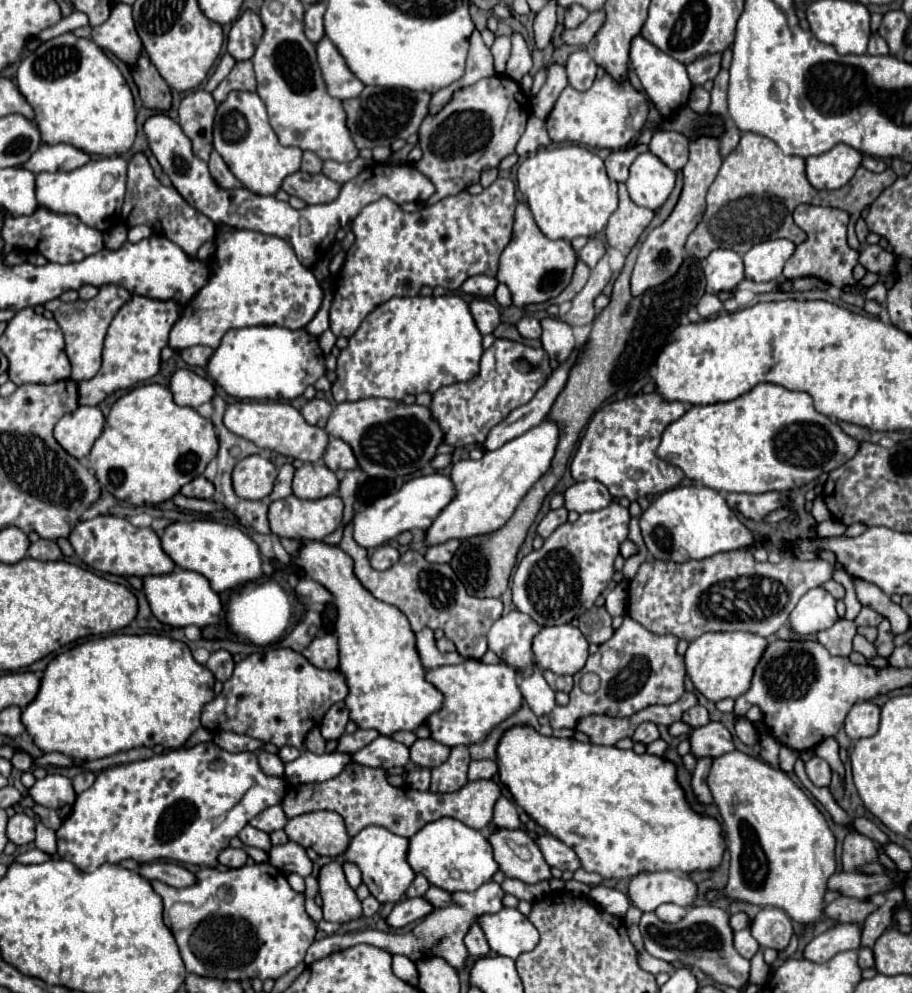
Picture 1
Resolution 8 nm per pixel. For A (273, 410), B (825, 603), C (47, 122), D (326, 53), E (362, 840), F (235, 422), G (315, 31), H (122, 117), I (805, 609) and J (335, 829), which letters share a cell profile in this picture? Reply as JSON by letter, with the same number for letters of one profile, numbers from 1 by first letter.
{"A":1,"B":2,"C":3,"D":4,"E":5,"F":1,"G":6,"H":3,"I":2,"J":7}

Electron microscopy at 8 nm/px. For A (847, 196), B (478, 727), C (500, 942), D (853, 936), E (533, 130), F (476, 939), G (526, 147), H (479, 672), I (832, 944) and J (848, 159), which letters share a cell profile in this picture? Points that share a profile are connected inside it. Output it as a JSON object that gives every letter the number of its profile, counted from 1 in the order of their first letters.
{"A":1,"B":2,"C":3,"D":4,"E":5,"F":6,"G":5,"H":2,"I":4,"J":7}

